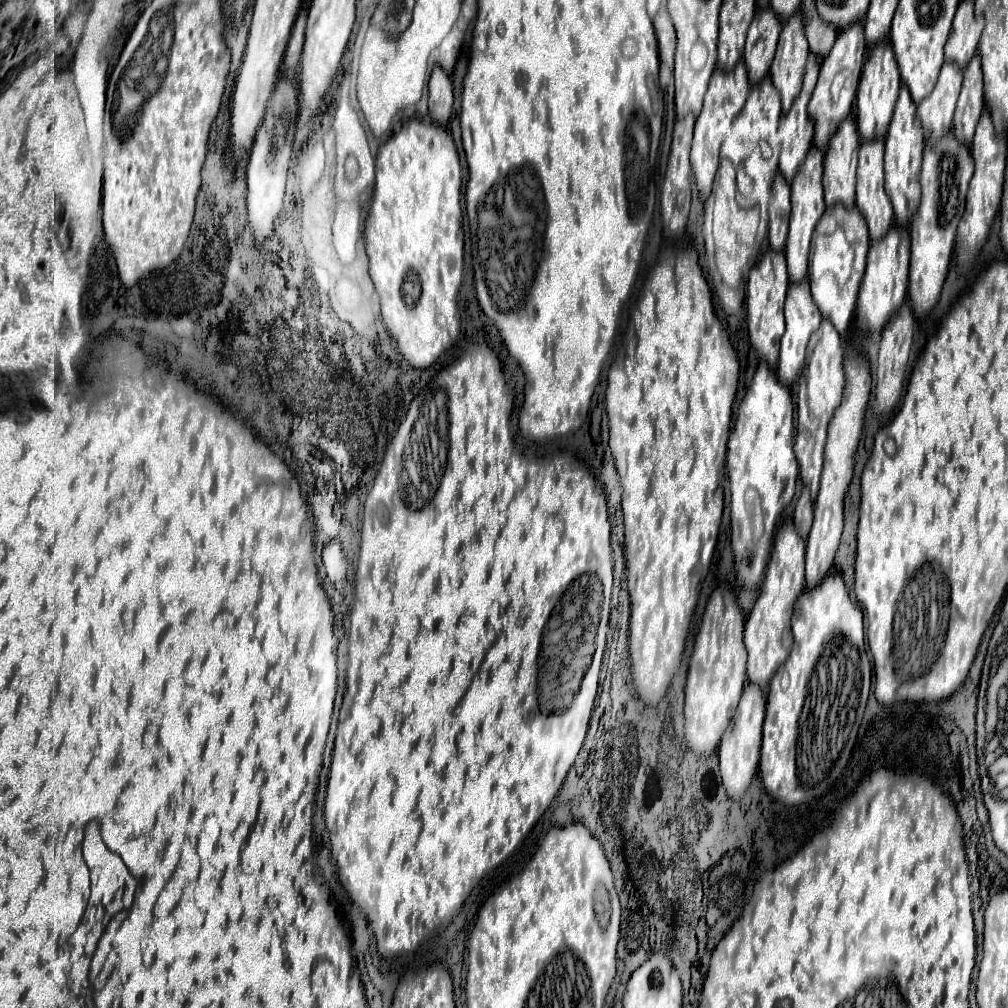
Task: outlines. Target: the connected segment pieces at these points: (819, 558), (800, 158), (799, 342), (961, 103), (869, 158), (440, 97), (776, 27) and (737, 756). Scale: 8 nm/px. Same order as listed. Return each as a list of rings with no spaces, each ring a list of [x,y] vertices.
[[[849,347],[845,351],[845,399],[841,407],[837,409],[835,417],[832,417],[825,445],[825,467],[820,479],[819,497],[815,501],[815,519],[813,527],[806,541],[805,552],[805,581],[807,589],[815,589],[827,573],[833,569],[833,559],[839,547],[839,539],[843,533],[843,497],[847,491],[847,485],[852,479],[854,469],[854,455],[861,437],[863,427],[863,415],[871,393],[871,375],[869,375],[869,363],[865,357],[855,355]]]
[[[809,55],[803,89],[795,97],[791,111],[787,115],[781,115],[781,121],[779,121],[779,141],[781,141],[779,171],[787,179],[787,183],[793,181],[793,177],[797,175],[799,167],[807,157],[807,151],[811,149],[813,121],[807,115],[807,103],[815,89],[817,75],[819,75],[819,61],[815,55]]]
[[[801,281],[801,283],[791,283],[789,291],[787,291],[787,301],[785,301],[785,321],[787,321],[787,329],[783,333],[781,339],[781,355],[779,355],[779,365],[777,365],[777,377],[783,385],[791,387],[805,363],[805,351],[807,351],[807,343],[811,333],[815,333],[819,329],[823,315],[821,311],[815,307],[813,299],[811,299],[811,291],[809,291],[809,283]]]
[[[975,55],[965,69],[963,89],[961,89],[957,109],[955,109],[955,119],[953,119],[953,133],[959,139],[959,143],[963,143],[965,147],[971,145],[971,139],[975,135],[975,127],[983,109],[985,109],[983,71],[981,71],[979,55]]]
[[[881,139],[861,141],[859,147],[859,167],[857,167],[857,209],[863,213],[869,225],[869,237],[873,243],[883,239],[883,235],[893,225],[893,205],[885,193],[885,171],[883,171],[885,143]]]
[[[435,67],[429,79],[429,113],[435,123],[439,123],[441,127],[447,127],[451,109],[453,109],[451,79],[441,67]]]
[[[763,9],[755,13],[755,19],[747,33],[745,53],[743,53],[749,81],[753,85],[761,83],[769,75],[779,33],[781,33],[781,21],[775,19],[775,13],[771,9]]]
[[[747,685],[737,709],[737,715],[731,721],[729,731],[725,731],[721,745],[719,745],[719,765],[721,765],[721,777],[725,791],[729,799],[739,801],[745,791],[749,789],[751,781],[757,775],[759,769],[759,757],[761,757],[761,737],[763,737],[763,719],[765,719],[765,695],[761,687]]]

